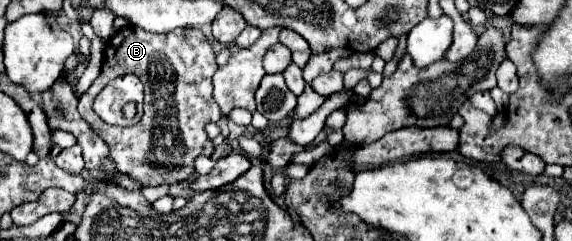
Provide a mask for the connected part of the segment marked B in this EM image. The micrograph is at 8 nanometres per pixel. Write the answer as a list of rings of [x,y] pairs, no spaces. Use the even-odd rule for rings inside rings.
[[[139,27],[117,31],[105,45],[105,57],[99,77],[79,97],[79,113],[91,129],[107,143],[111,161],[121,173],[131,175],[143,185],[173,185],[187,179],[197,155],[211,155],[213,143],[207,139],[205,125],[221,119],[215,105],[211,77],[217,69],[215,53],[201,29],[175,29],[171,33],[149,33]],[[133,73],[145,85],[145,111],[133,127],[107,125],[93,110],[93,102],[113,79]]]

